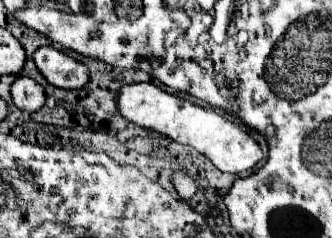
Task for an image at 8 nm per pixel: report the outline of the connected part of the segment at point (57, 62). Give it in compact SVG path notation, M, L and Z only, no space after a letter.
M46 45L34 53L34 63L46 81L54 87L76 91L90 81L90 71L84 63L68 57L52 45Z

